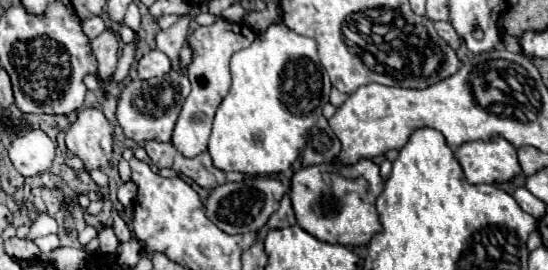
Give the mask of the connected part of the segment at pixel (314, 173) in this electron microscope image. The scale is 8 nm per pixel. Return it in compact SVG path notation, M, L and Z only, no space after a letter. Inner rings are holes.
M363 159L351 167L335 167L329 163L303 167L291 179L291 201L297 223L313 237L325 243L339 245L367 245L375 233L381 231L379 215L375 209L377 195L383 191L379 167Z

